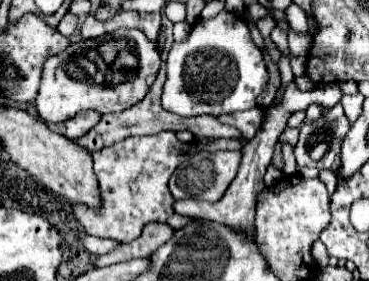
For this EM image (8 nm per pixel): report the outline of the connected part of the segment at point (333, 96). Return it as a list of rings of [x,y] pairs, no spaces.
[[[288,83],[286,87],[286,93],[284,93],[284,99],[278,107],[270,107],[268,109],[268,117],[262,125],[262,129],[258,131],[258,135],[250,141],[246,141],[246,145],[242,147],[242,163],[240,163],[240,169],[238,169],[238,175],[234,177],[234,181],[230,183],[228,191],[224,193],[224,197],[216,203],[208,203],[208,201],[192,201],[192,199],[186,199],[186,201],[176,201],[176,213],[182,213],[182,215],[190,215],[190,217],[204,217],[204,219],[210,219],[210,221],[216,221],[216,223],[222,223],[224,227],[230,227],[234,229],[236,233],[240,235],[246,235],[246,237],[254,237],[254,207],[256,207],[256,201],[258,201],[258,195],[266,189],[264,187],[264,173],[270,165],[270,159],[272,159],[272,153],[274,153],[274,145],[280,137],[280,133],[284,131],[286,127],[286,121],[288,117],[298,111],[298,109],[306,109],[308,105],[312,103],[320,103],[324,107],[334,107],[336,103],[340,103],[342,99],[342,89],[340,87],[334,87],[334,85],[320,85],[316,87],[314,91],[310,93],[302,93],[296,83]]]

